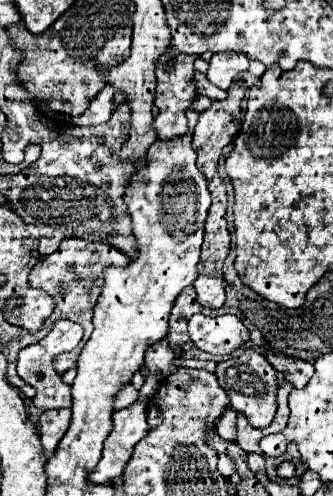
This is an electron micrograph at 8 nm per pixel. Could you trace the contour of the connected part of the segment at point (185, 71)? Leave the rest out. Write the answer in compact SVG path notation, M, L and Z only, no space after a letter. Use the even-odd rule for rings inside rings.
M168 49L160 59L158 59L158 69L156 69L156 79L158 79L158 97L162 105L168 105L168 109L164 111L172 111L178 109L184 111L186 107L192 105L194 101L194 83L192 83L192 75L194 75L194 55L184 55L184 53L176 53L174 61L172 61L172 49ZM172 61L172 69L166 69L166 65Z

